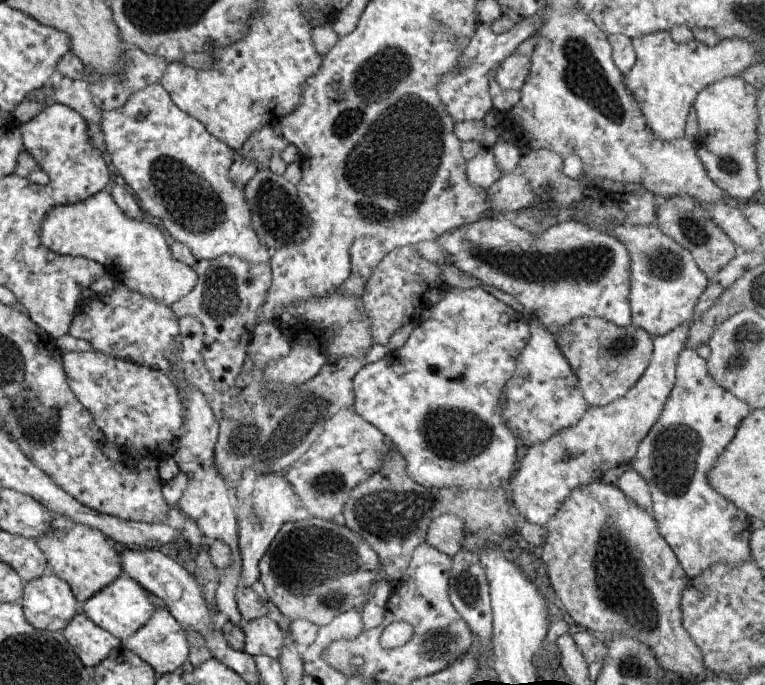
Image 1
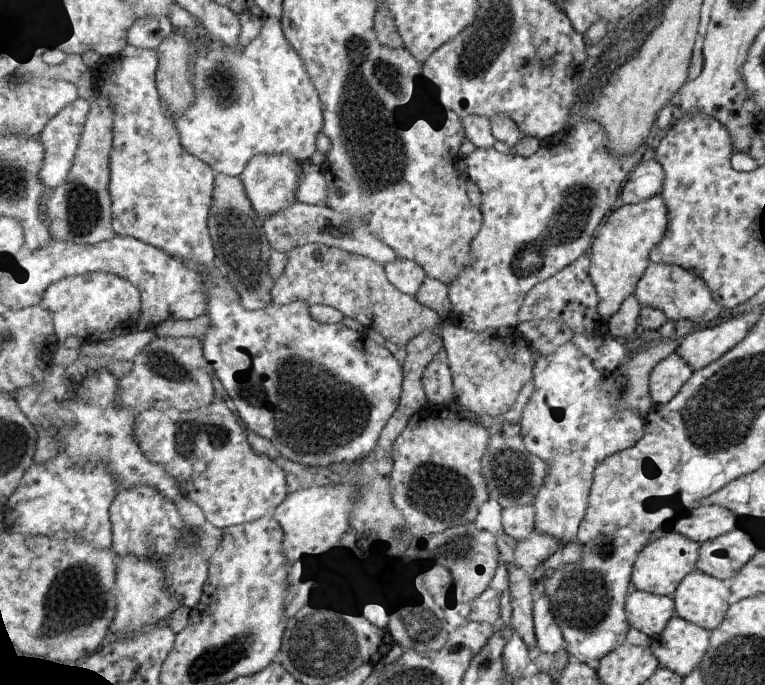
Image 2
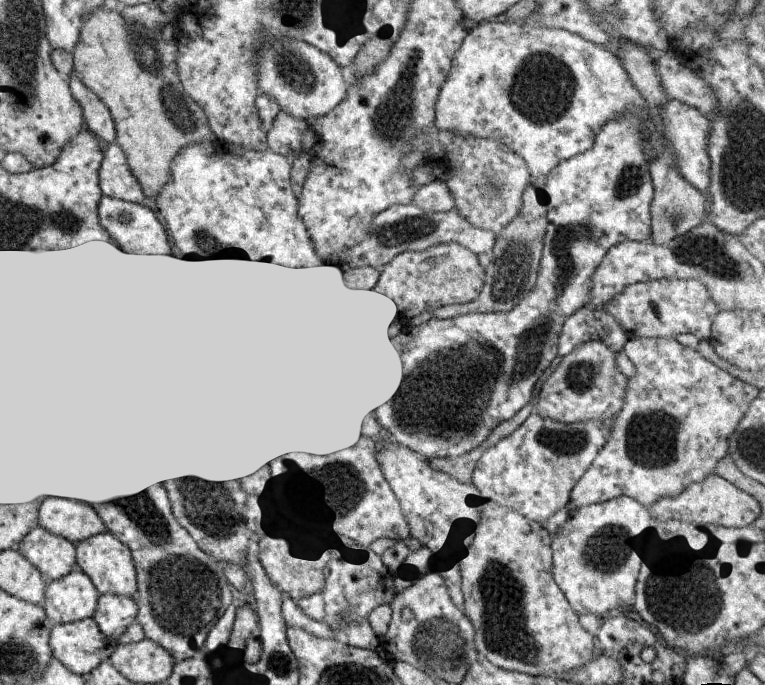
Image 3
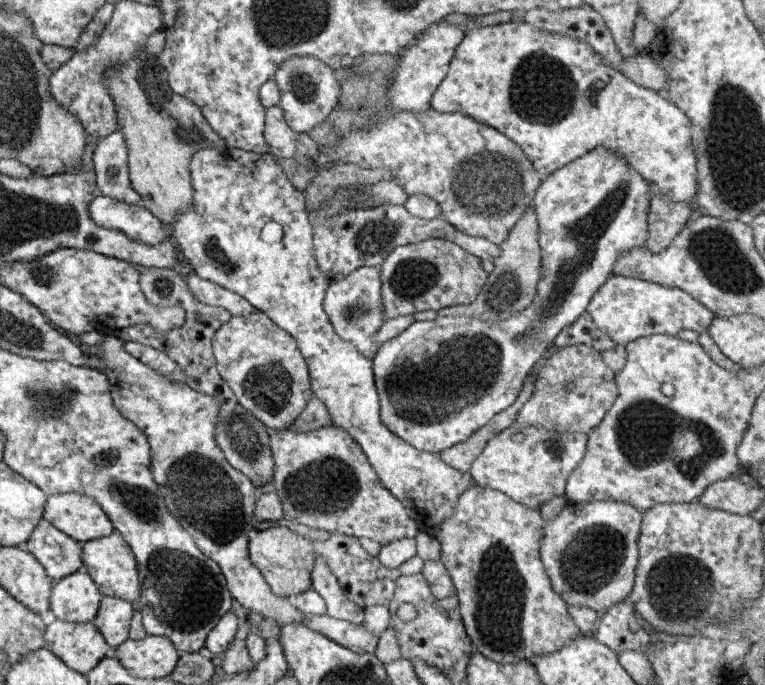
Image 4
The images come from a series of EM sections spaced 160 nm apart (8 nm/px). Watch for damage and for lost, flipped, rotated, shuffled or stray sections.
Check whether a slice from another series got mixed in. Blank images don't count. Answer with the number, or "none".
none

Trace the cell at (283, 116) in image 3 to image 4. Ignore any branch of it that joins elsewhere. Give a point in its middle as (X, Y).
(280, 143)

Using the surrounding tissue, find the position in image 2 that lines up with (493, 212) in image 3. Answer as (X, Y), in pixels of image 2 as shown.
(271, 212)

